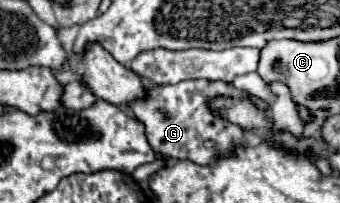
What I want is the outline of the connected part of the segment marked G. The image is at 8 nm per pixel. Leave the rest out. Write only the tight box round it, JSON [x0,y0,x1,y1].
[127,80,269,166]

